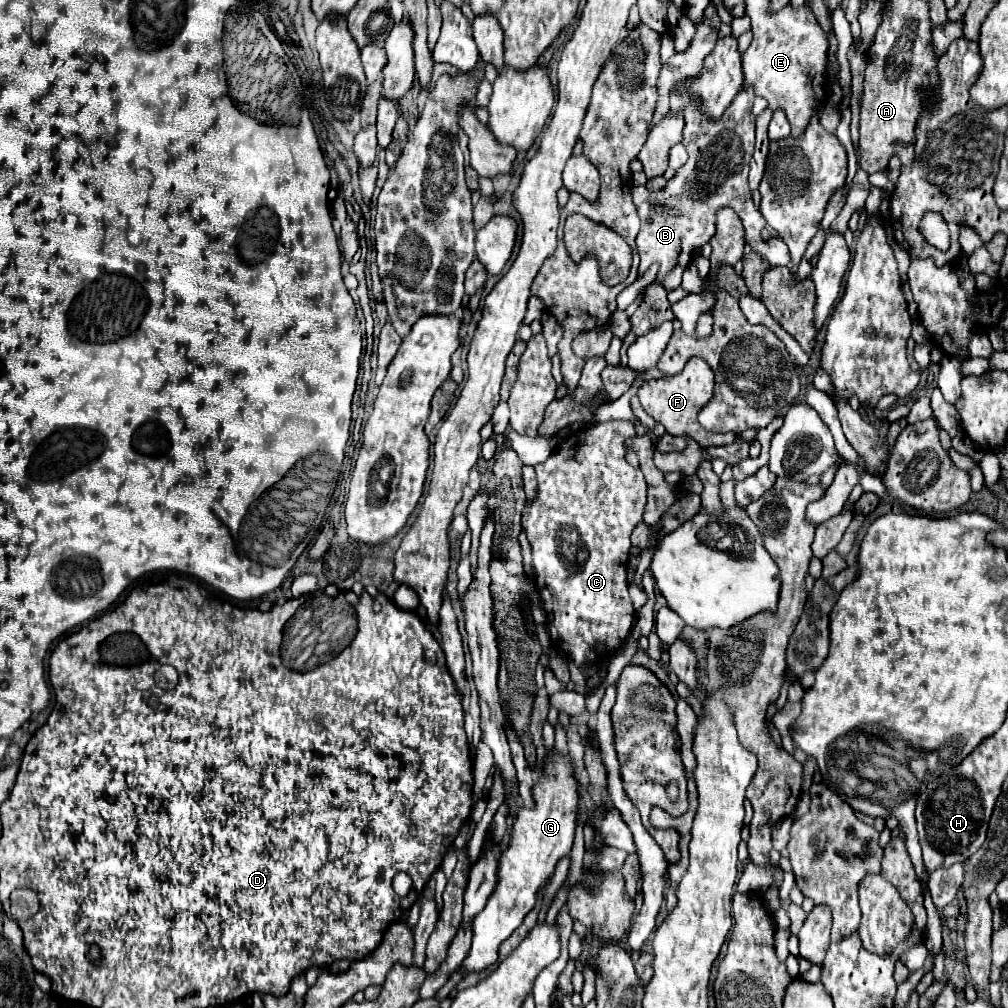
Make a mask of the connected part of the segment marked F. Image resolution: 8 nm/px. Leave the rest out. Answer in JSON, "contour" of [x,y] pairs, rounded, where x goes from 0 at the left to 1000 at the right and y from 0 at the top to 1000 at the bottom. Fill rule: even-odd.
{"contour":[[[685,355],[679,367],[671,373],[661,373],[655,377],[643,377],[633,385],[633,397],[637,405],[651,417],[655,419],[663,431],[667,433],[685,433],[690,437],[698,446],[706,442],[722,442],[730,438],[728,429],[702,429],[692,421],[692,409],[704,399],[708,391],[708,369],[696,355]]]}

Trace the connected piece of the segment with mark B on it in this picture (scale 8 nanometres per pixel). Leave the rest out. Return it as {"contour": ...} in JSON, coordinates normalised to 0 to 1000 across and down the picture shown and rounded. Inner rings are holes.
{"contour":[[[746,85],[736,87],[712,121],[692,109],[692,99],[688,99],[687,105],[681,105],[679,109],[681,127],[677,143],[685,155],[679,167],[673,169],[669,179],[665,179],[657,190],[645,190],[641,185],[627,187],[629,202],[633,206],[633,214],[637,216],[637,226],[631,234],[631,248],[635,254],[633,272],[639,272],[647,262],[655,262],[653,278],[661,278],[661,288],[675,284],[677,270],[685,262],[687,252],[710,230],[710,210],[720,204],[728,206],[728,210],[734,214],[740,240],[752,252],[760,254],[765,265],[784,260],[782,246],[772,236],[764,236],[764,240],[754,236],[760,220],[746,202],[742,187],[742,163],[749,148],[749,115],[746,113],[748,97],[750,95]]]}

